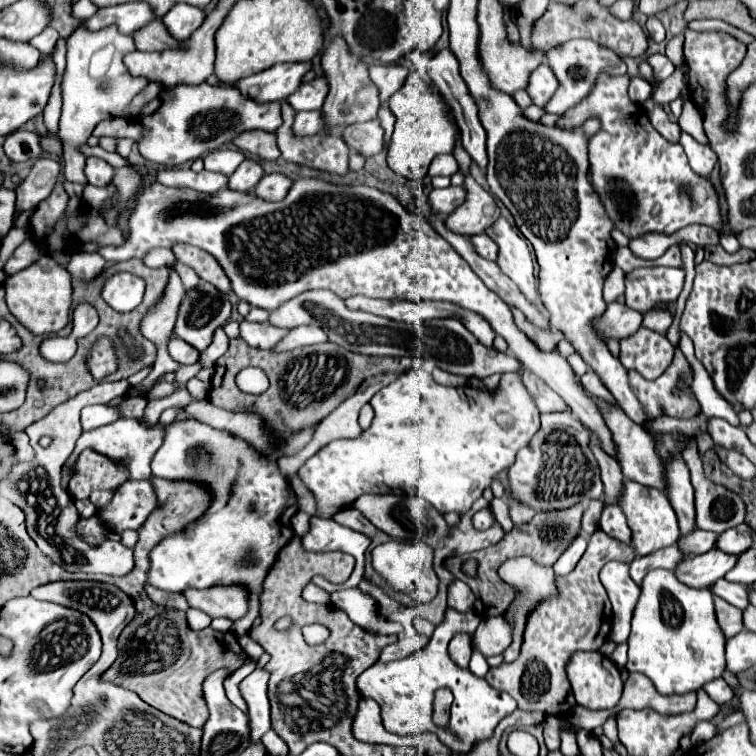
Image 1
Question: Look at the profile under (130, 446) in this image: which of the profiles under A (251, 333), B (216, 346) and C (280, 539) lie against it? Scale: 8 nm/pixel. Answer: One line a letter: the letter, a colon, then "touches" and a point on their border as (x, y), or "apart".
A: apart
B: apart
C: touches (158, 450)

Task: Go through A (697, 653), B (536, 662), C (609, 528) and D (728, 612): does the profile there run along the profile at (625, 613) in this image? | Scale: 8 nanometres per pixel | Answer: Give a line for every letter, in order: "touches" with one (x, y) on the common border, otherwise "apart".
A: touches (632, 613)
B: touches (603, 567)
C: apart
D: apart

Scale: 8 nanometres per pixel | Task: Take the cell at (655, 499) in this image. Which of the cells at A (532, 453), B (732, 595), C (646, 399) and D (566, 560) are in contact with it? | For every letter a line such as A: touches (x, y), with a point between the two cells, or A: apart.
A: apart
B: apart
C: apart
D: apart

